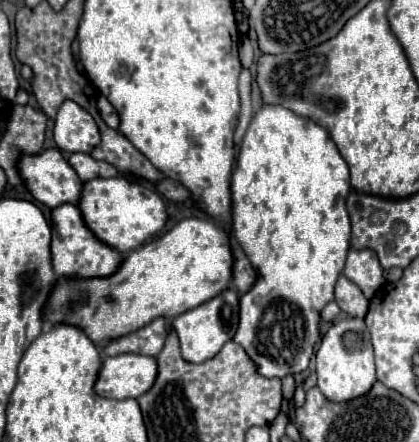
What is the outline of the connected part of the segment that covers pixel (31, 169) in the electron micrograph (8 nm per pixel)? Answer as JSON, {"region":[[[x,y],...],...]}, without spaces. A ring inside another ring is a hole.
{"region":[[[49,148],[39,154],[21,154],[17,160],[17,172],[19,172],[21,180],[25,182],[27,190],[31,192],[31,196],[49,208],[61,206],[65,202],[77,204],[77,200],[79,200],[79,192],[81,192],[83,184],[81,184],[79,176],[75,174],[75,170],[71,168],[71,164],[63,158],[63,154],[57,148]]]}

